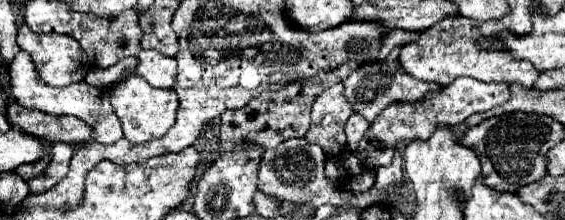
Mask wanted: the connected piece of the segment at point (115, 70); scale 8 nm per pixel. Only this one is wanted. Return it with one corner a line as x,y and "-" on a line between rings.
135,58
119,60
119,64
113,64
107,70
103,70
103,68
91,68
91,72
85,78
89,82
93,82
95,86
109,86
109,84
115,84
121,78
121,74
129,72
129,68
135,68

